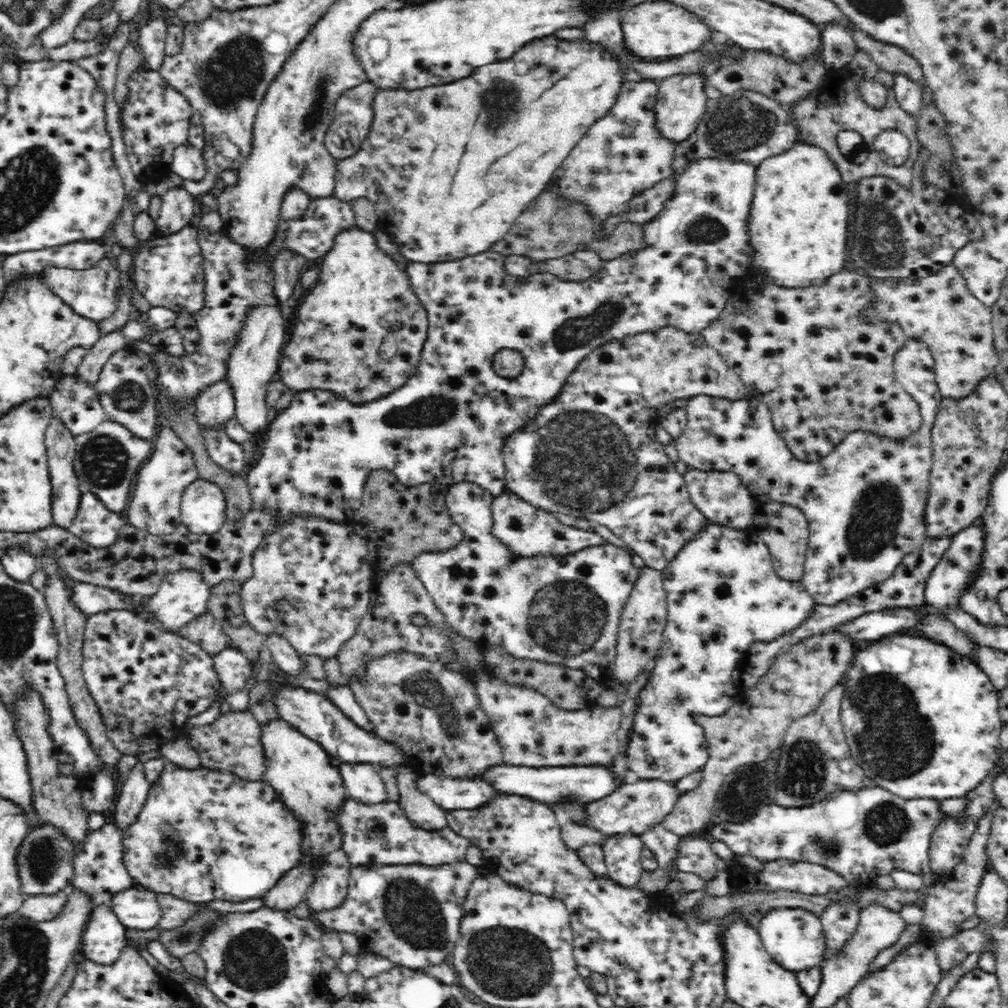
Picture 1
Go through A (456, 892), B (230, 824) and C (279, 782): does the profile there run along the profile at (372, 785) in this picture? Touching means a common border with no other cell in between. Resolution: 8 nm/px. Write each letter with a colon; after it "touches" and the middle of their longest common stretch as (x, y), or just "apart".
A: apart
B: apart
C: touches (343, 781)

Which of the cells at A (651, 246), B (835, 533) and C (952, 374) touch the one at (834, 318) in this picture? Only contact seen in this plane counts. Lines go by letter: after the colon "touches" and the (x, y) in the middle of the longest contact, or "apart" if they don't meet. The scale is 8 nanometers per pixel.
A: touches (714, 319)
B: touches (852, 428)
C: touches (878, 321)

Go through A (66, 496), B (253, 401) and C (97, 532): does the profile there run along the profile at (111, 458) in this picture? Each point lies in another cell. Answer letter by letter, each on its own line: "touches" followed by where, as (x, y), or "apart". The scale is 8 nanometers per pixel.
A: touches (73, 467)
B: apart
C: touches (101, 502)

